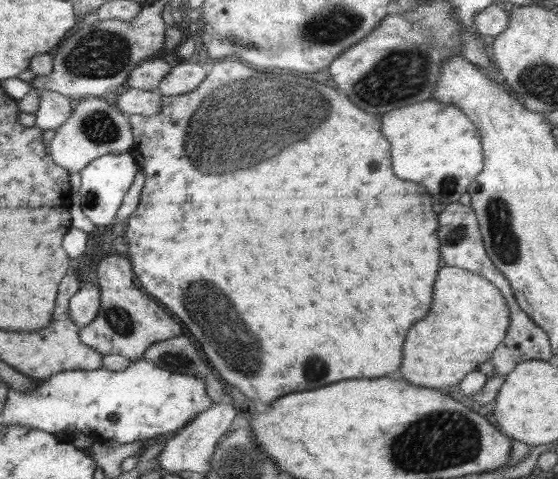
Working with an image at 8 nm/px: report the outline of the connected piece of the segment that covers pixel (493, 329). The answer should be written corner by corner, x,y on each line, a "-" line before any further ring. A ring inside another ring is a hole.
453,266
438,270
432,312
408,330
404,342
402,376
418,386
453,389
481,363
491,358
509,327
510,307
504,295
487,278

